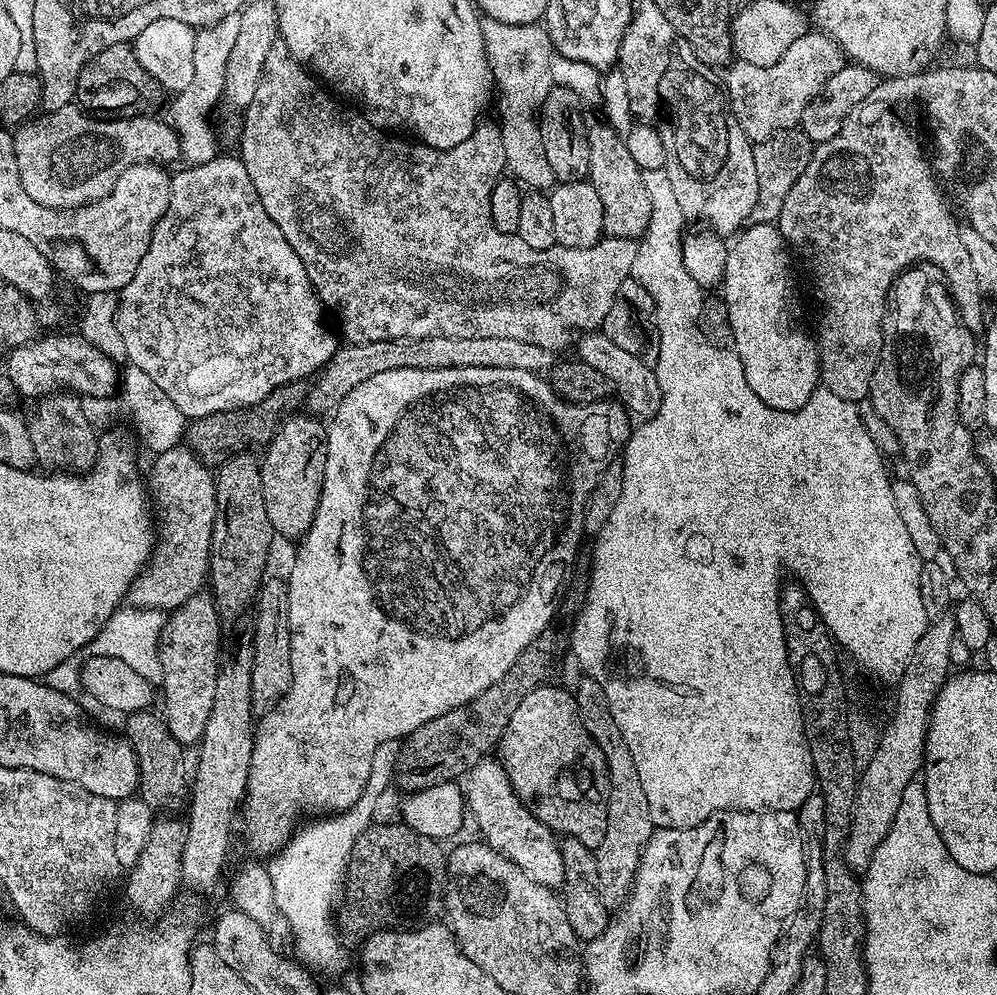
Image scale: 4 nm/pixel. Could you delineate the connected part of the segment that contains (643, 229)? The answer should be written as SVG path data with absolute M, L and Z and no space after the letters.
M607 122L588 124L588 141L590 142L590 170L588 180L598 190L598 198L602 198L602 214L604 215L604 236L617 236L627 240L639 241L640 237L649 231L654 218L653 193L648 193L648 184L644 181L645 173L638 163L634 162L633 155L627 149L627 142L621 133L617 132Z

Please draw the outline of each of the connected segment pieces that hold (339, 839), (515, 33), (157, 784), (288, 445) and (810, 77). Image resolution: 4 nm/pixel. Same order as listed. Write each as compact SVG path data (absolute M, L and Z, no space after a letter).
M380 766L373 767L364 793L358 802L354 802L354 806L344 812L313 819L316 821L305 828L297 827L287 843L269 859L272 861L267 861L276 905L286 918L291 939L296 939L296 948L309 960L307 963L317 964L324 972L344 972L348 968L348 952L343 948L345 945L334 919L334 909L346 887L348 859L354 842L358 834L362 834L362 830L373 823L372 803L387 790L388 784L390 788L389 769L387 772Z
M484 16L480 21L480 29L492 67L494 92L498 100L500 96L498 123L502 134L502 150L506 150L507 171L525 189L551 189L557 183L554 170L550 170L550 162L546 162L546 150L536 148L536 135L540 133L538 109L548 91L554 87L551 78L554 49L547 27L540 22L511 24Z
M155 711L133 712L127 717L128 732L126 739L132 745L138 758L140 787L138 796L153 810L159 810L163 804L172 804L176 796L185 795L190 784L190 768L184 765L185 749L170 734L167 724Z
M293 414L280 425L274 438L263 449L260 460L262 498L266 498L266 514L277 537L299 541L314 522L326 474L328 430L312 414Z
M809 30L802 38L798 38L798 42L790 46L790 50L786 50L786 54L782 54L782 58L778 58L778 62L774 62L774 66L754 66L745 60L737 59L727 69L728 76L726 72L728 106L732 109L734 118L738 118L738 126L742 126L749 140L769 140L774 134L795 129L799 125L806 106L810 106L810 102L819 94L822 86L826 86L826 82L834 78L834 74L838 74L838 70L842 70L845 63L844 52L829 36L818 30Z

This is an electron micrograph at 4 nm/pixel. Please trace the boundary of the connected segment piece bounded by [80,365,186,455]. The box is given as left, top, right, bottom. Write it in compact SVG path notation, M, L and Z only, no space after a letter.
M129 365L126 370L125 374L123 371L118 390L122 394L122 400L117 401L114 396L107 395L83 396L80 399L82 414L92 424L103 426L118 411L124 411L131 416L143 444L150 450L149 453L156 455L177 447L186 430L186 417L178 409L178 406L171 401L170 396L162 393L162 390L151 381L148 374L132 365Z

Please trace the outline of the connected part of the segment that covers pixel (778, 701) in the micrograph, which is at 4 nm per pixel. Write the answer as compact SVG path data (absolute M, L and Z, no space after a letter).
M660 332L660 353L655 362L655 372L663 392L661 398L661 408L656 416L651 418L650 422L637 423L631 429L628 437L628 443L624 445L622 453L622 463L624 473L622 474L622 494L606 522L606 526L595 537L596 545L592 548L592 577L588 580L588 597L584 600L584 605L580 608L580 613L576 616L576 625L572 628L572 652L576 655L576 660L580 663L580 668L585 677L594 679L598 686L606 694L606 702L610 706L610 714L614 718L614 723L618 725L618 730L622 730L622 738L630 750L630 758L634 758L634 766L638 774L638 782L642 782L642 791L646 794L646 806L650 806L650 818L657 829L662 828L693 828L698 826L706 818L710 818L714 812L737 812L739 810L763 810L765 812L787 812L789 810L798 810L804 805L805 800L814 792L814 773L812 770L812 759L806 751L807 738L804 733L804 715L798 710L798 697L796 695L796 679L792 673L792 667L788 661L788 651L786 650L786 634L784 633L784 623L780 613L780 590L782 579L780 575L785 575L784 564L776 564L776 532L856 532L856 548L862 544L904 544L904 536L908 537L908 544L913 542L910 532L906 529L904 515L901 506L892 504L892 484L888 481L888 472L884 469L886 463L876 446L874 438L867 433L867 426L863 424L857 405L850 400L838 398L828 388L817 387L815 394L796 412L783 412L774 410L750 390L750 386L744 377L744 367L738 358L738 354L731 347L718 344L709 344L708 340L702 337L696 340L696 332Z

